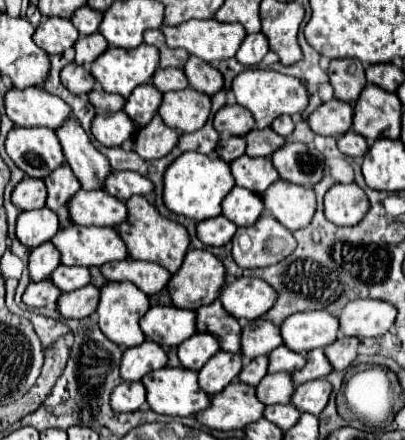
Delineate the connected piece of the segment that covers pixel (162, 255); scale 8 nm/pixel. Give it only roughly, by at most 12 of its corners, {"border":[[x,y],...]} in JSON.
{"border":[[144,197],[116,227],[130,257],[176,273],[190,247],[184,225]]}

